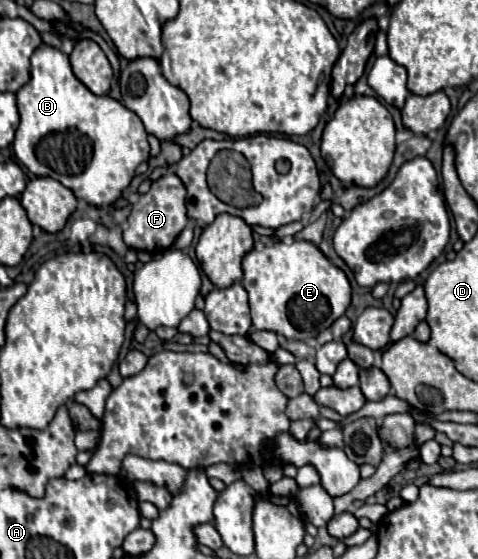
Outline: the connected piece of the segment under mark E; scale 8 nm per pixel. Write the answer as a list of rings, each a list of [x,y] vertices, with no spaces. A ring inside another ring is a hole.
[[[277,241],[263,249],[249,251],[243,257],[241,285],[249,293],[253,327],[273,331],[287,339],[317,337],[317,333],[331,327],[351,303],[347,275],[309,241],[293,241],[291,245]]]

